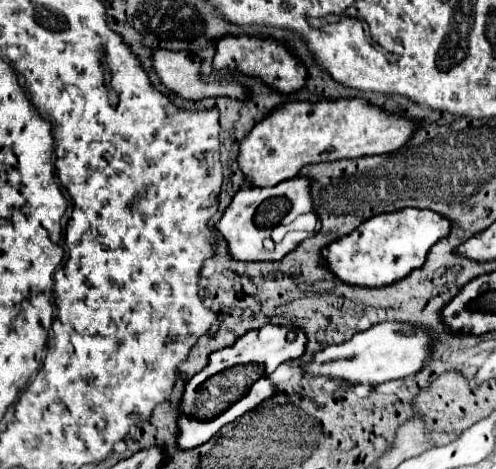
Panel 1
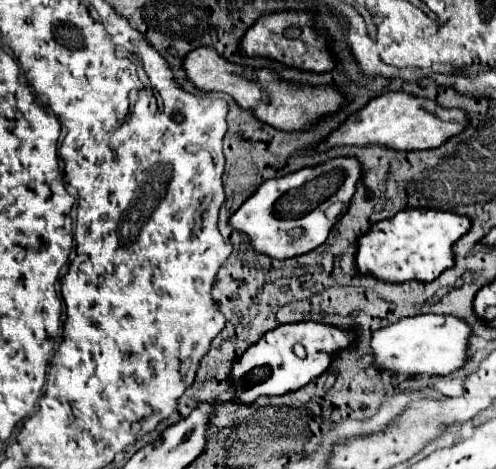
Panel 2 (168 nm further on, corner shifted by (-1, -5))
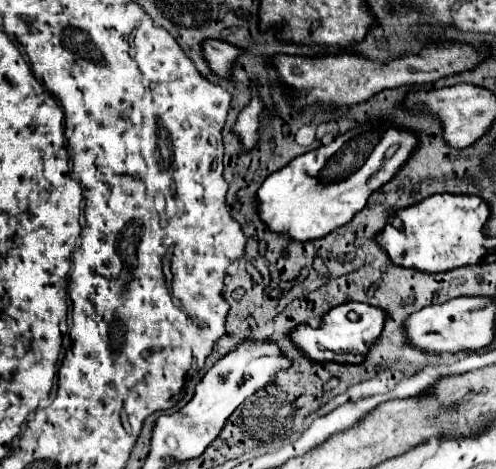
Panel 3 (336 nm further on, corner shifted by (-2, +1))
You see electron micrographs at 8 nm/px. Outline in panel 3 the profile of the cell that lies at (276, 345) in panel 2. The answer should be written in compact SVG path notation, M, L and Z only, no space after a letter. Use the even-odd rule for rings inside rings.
M343 303L323 315L323 325L313 329L309 325L299 325L291 337L307 353L311 361L335 361L335 363L363 363L371 341L379 339L387 319L387 311L371 307L369 303Z

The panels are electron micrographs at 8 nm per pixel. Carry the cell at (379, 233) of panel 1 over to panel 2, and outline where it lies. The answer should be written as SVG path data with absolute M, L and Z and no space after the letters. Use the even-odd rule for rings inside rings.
M404 209L396 213L392 219L378 221L366 235L356 241L356 269L362 275L372 275L384 283L406 283L406 281L432 281L444 269L454 265L452 245L470 229L470 219L460 217L448 211L434 211L434 209Z

